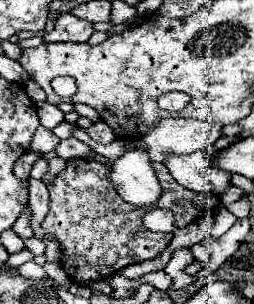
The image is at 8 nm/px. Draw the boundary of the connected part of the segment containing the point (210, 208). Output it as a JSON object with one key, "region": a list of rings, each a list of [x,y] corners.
{"region":[[[153,163],[157,179],[161,183],[161,197],[155,207],[165,207],[175,213],[175,227],[189,227],[205,215],[211,215],[219,207],[219,197],[213,193],[195,193],[181,187],[171,179],[169,171],[161,163]]]}

